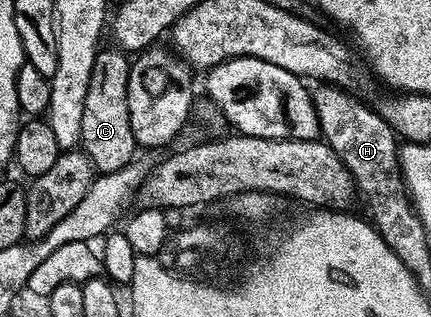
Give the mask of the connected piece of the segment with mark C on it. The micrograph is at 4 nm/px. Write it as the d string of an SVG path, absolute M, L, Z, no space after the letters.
M120 49L98 50L91 73L91 85L87 87L87 101L83 103L83 133L80 150L93 162L98 172L118 171L134 162L139 148L135 133L131 133L131 117L127 111L127 87L130 56Z

